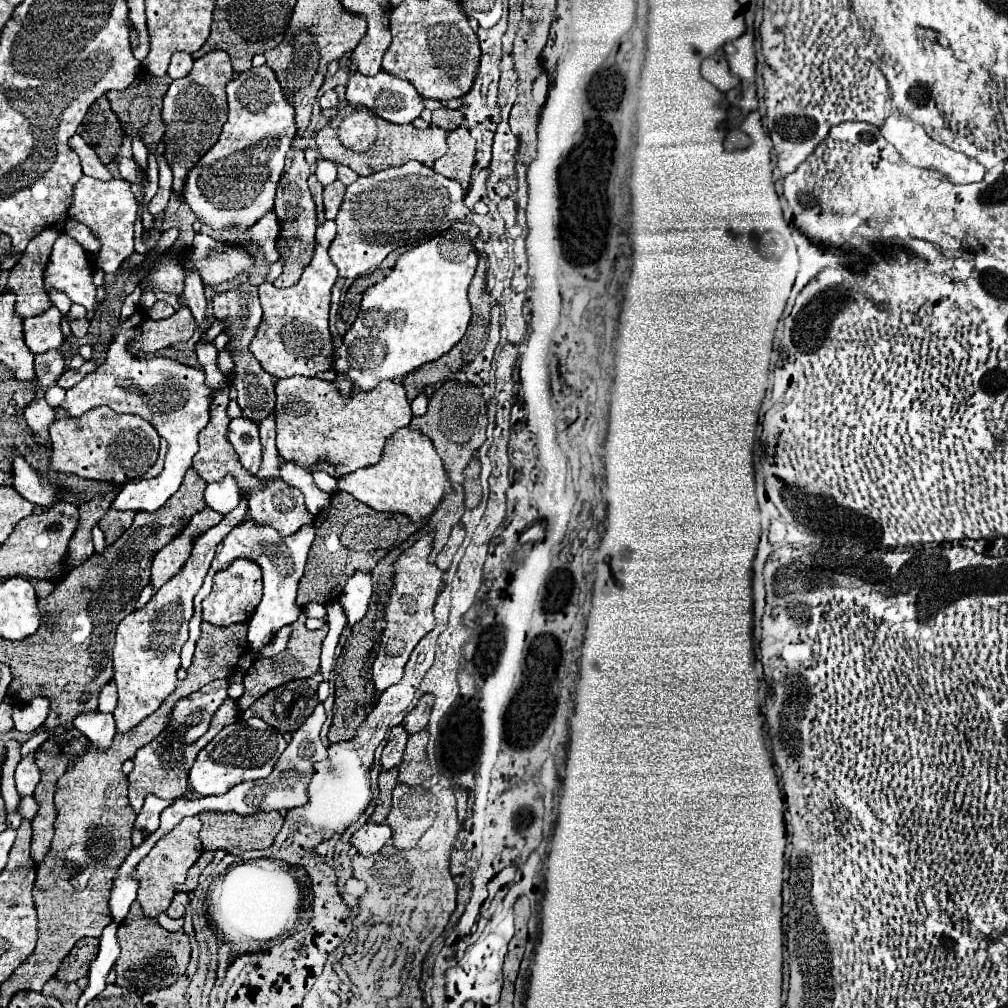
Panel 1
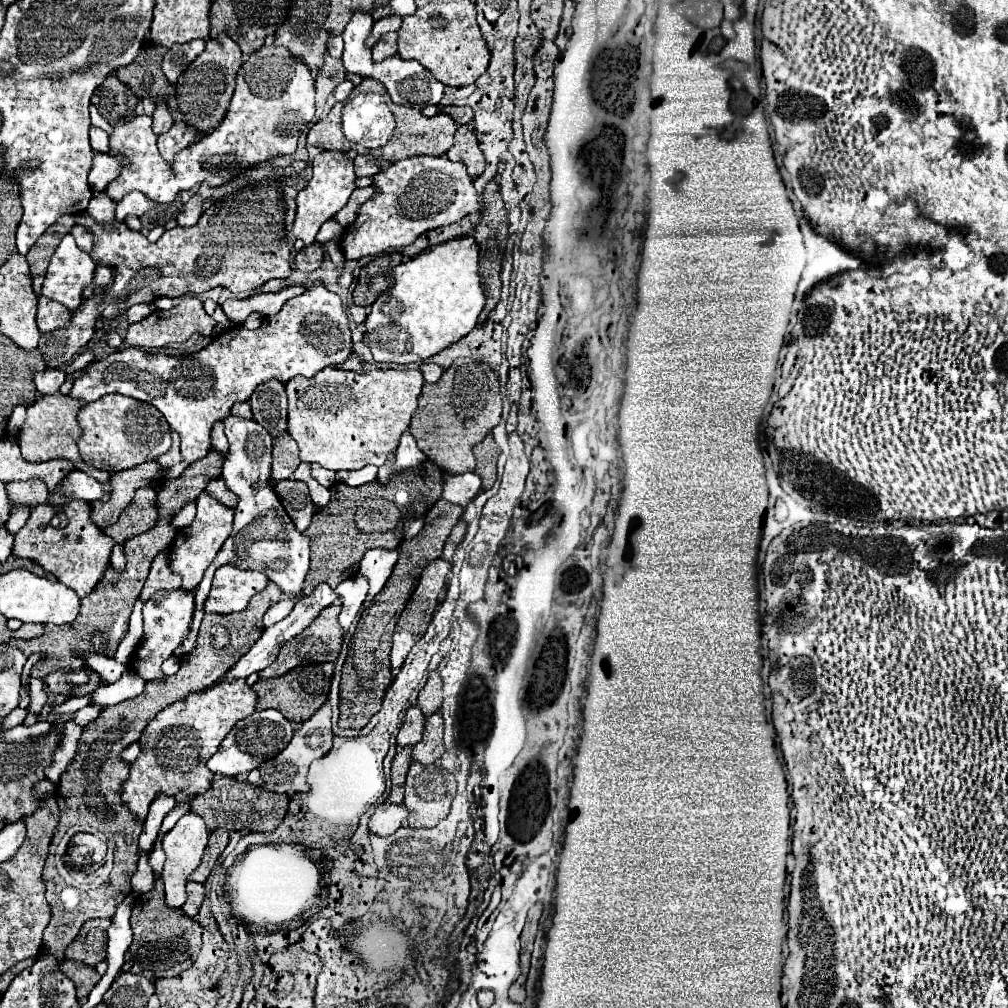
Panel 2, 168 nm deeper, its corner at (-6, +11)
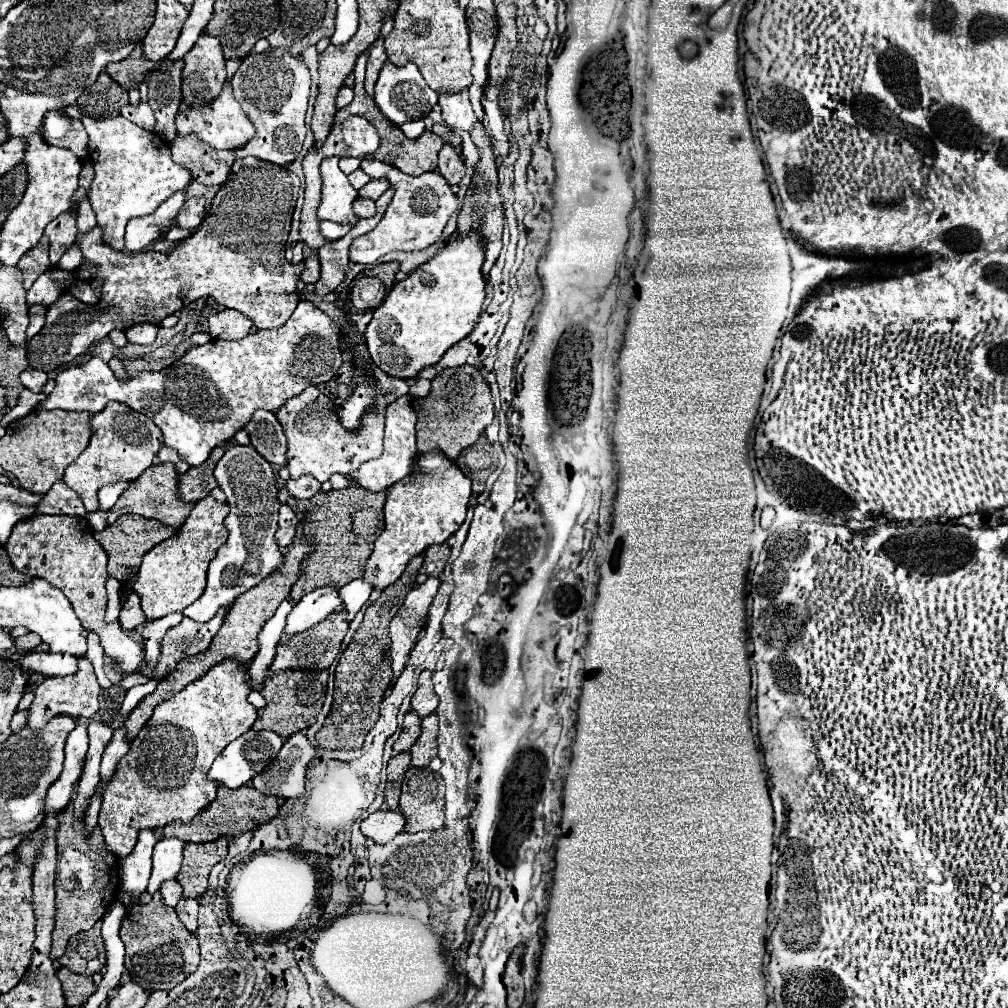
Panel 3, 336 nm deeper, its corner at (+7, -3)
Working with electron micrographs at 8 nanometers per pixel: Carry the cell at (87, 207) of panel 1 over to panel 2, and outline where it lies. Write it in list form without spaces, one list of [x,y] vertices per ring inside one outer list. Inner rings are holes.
[[[132,190],[128,194],[122,196],[122,200],[118,200],[116,206],[116,220],[124,222],[128,216],[142,216],[144,212],[148,212],[148,198],[144,194],[140,194],[138,190]]]

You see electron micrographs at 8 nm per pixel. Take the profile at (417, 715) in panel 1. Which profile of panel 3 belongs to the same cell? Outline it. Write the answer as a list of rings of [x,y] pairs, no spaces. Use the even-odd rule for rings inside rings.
[[[423,670],[423,672],[419,674],[419,682],[417,682],[419,688],[417,688],[417,692],[415,692],[415,696],[413,696],[413,702],[411,702],[413,710],[415,710],[421,718],[425,718],[425,716],[429,716],[431,712],[435,712],[435,708],[437,708],[437,704],[439,704],[439,698],[437,698],[437,694],[435,694],[435,690],[433,690],[431,678],[433,678],[433,672],[429,672],[429,670]]]

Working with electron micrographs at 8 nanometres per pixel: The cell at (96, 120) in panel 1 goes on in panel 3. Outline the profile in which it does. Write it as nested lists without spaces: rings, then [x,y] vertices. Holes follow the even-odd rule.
[[[101,72],[97,82],[77,98],[79,110],[95,120],[117,116],[125,104],[129,104],[127,92],[107,72]]]

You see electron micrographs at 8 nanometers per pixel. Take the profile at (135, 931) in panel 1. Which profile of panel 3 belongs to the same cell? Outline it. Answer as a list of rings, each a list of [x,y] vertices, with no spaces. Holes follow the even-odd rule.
[[[159,892],[149,904],[137,904],[137,908],[133,908],[133,922],[123,922],[121,940],[127,946],[125,968],[131,974],[131,980],[145,990],[171,990],[195,972],[201,960],[197,936],[181,924],[173,908],[163,904]]]

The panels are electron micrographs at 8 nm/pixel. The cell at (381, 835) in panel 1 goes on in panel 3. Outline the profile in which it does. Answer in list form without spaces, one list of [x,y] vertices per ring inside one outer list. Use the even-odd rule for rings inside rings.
[[[379,810],[361,822],[361,832],[377,844],[391,842],[405,828],[405,816],[399,810]]]

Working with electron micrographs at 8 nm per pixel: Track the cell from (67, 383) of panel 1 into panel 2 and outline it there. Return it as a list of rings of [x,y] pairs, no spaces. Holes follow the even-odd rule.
[[[44,370],[44,372],[38,372],[34,382],[36,382],[36,390],[40,396],[46,396],[46,394],[56,394],[58,388],[64,384],[66,380],[66,372],[64,370]]]

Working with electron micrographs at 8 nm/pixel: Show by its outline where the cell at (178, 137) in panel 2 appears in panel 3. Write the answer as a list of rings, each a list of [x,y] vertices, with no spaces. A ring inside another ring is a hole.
[[[177,136],[171,142],[171,154],[177,164],[195,172],[195,180],[203,186],[223,184],[235,162],[231,150],[217,152],[207,144],[201,144],[197,136]]]

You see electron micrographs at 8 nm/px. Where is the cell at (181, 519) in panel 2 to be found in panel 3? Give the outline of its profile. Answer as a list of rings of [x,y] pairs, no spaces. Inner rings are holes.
[[[167,462],[167,464],[155,464],[155,466],[147,468],[147,472],[141,474],[131,484],[131,488],[125,490],[125,494],[121,494],[121,500],[109,510],[107,524],[113,524],[121,514],[137,514],[137,516],[145,516],[145,518],[155,518],[173,528],[181,528],[181,524],[187,520],[187,516],[195,504],[181,500],[181,494],[177,492],[177,484],[179,484],[179,474],[175,470],[175,464]]]

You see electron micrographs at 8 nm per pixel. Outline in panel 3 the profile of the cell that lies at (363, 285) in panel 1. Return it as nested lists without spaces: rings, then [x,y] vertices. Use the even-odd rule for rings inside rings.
[[[399,262],[375,264],[375,266],[365,268],[365,270],[355,278],[355,282],[357,282],[359,278],[365,278],[365,276],[369,276],[369,278],[379,278],[379,280],[383,282],[383,286],[385,286],[385,296],[387,296],[389,290],[393,288],[393,284],[395,284],[395,274],[397,274],[397,270],[399,270]]]

